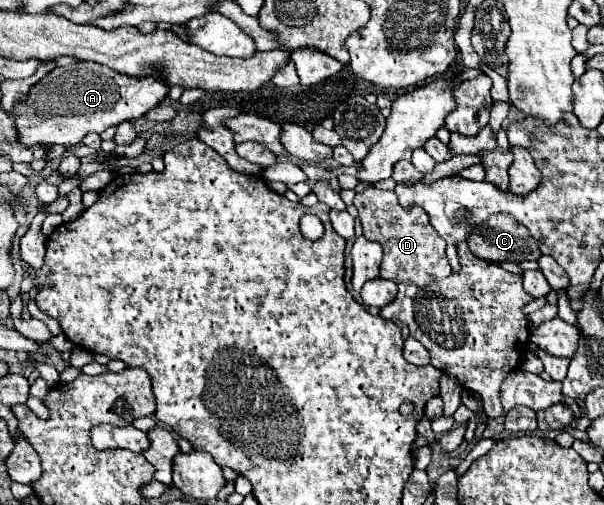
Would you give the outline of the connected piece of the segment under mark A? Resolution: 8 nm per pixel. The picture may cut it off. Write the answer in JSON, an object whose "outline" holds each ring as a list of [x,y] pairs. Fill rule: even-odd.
{"outline":[[[74,62],[70,66],[54,68],[32,86],[28,98],[16,104],[16,128],[24,146],[76,146],[86,134],[102,134],[110,126],[118,126],[126,120],[136,120],[150,108],[158,106],[168,96],[170,86],[164,86],[160,78],[128,78],[108,66],[92,62]]]}

